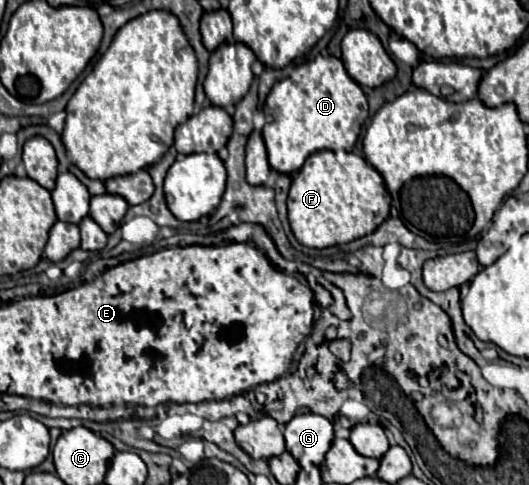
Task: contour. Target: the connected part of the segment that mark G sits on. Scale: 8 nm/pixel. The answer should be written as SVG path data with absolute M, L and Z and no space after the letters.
M306 413L286 425L284 439L286 449L300 465L322 465L334 441L334 427L326 417Z

